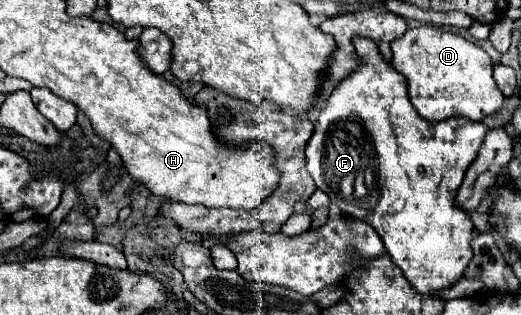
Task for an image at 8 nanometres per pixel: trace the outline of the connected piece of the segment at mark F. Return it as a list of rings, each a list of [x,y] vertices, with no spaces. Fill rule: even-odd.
[[[356,38],[354,46],[362,58],[362,66],[336,86],[332,98],[322,108],[306,146],[306,170],[316,186],[330,196],[332,204],[352,218],[368,222],[378,232],[392,262],[416,292],[436,296],[436,292],[456,284],[472,260],[474,226],[470,214],[456,210],[454,198],[488,126],[462,118],[444,122],[420,118],[408,98],[408,80],[380,58],[376,44],[368,38]]]

